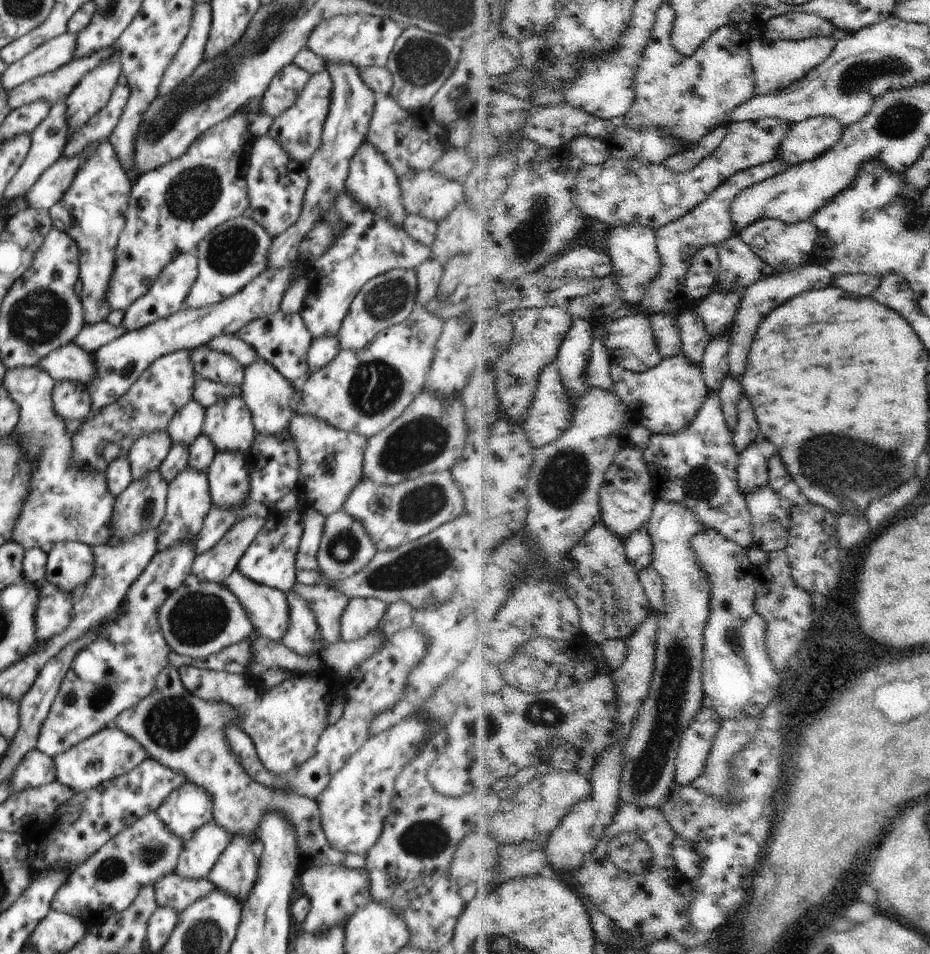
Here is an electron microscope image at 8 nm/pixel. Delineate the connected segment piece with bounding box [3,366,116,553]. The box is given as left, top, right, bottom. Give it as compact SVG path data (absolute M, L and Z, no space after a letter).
M22 366L10 368L5 372L3 386L19 410L18 424L14 427L14 436L18 448L26 454L30 464L30 492L24 498L24 508L12 530L12 541L20 542L25 550L40 548L46 553L56 542L75 541L86 546L108 545L110 540L110 524L112 524L112 508L116 498L110 494L106 484L105 472L84 466L82 470L72 462L72 436L66 428L64 420L56 414L53 407L52 391L56 380L44 372L42 368Z

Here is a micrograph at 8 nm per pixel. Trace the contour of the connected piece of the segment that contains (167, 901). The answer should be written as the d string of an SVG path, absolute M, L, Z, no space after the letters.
M176 871L166 874L155 886L155 897L160 908L172 908L177 913L192 906L196 900L202 900L216 890L215 884L208 878L192 880L180 878Z

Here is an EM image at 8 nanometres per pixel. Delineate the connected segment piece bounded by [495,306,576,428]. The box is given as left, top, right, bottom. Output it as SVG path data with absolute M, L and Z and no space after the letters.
M559 306L543 309L520 309L512 314L516 336L513 347L495 362L498 375L498 396L500 396L501 410L512 424L518 424L524 428L528 422L530 408L536 400L540 376L544 368L557 361L558 352L562 342L566 342L566 336L570 328L574 326L576 319L572 312Z

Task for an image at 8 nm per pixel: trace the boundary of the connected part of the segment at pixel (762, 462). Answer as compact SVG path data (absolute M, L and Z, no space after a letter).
M754 442L741 454L739 468L740 488L748 498L750 492L758 492L760 488L771 485L771 460L760 452L760 444Z

